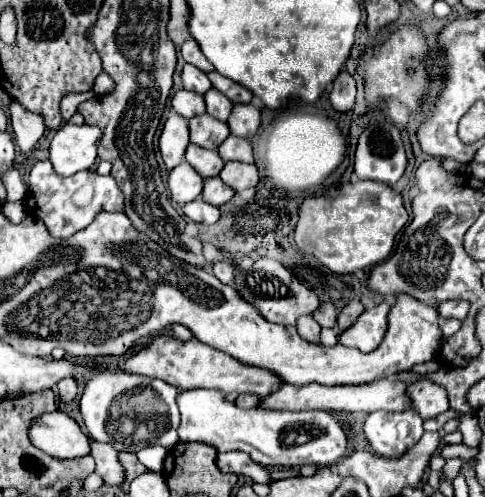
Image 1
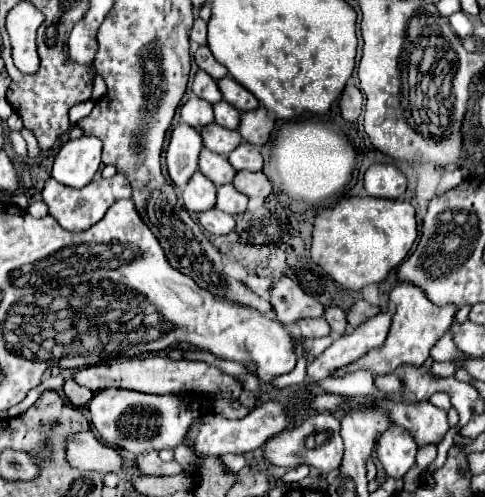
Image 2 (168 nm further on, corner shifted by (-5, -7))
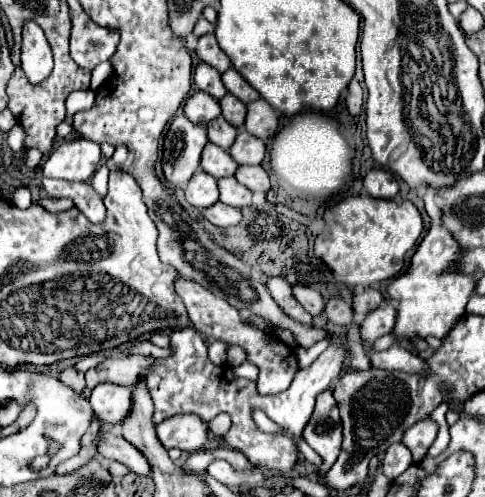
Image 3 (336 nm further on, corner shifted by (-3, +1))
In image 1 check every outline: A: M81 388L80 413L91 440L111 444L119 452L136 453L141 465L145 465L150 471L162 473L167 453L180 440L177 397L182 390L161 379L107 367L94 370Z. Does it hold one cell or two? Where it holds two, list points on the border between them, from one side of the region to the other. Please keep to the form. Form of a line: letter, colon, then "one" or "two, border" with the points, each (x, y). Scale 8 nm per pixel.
A: two, border (168, 450), (161, 444), (151, 442), (136, 453)

